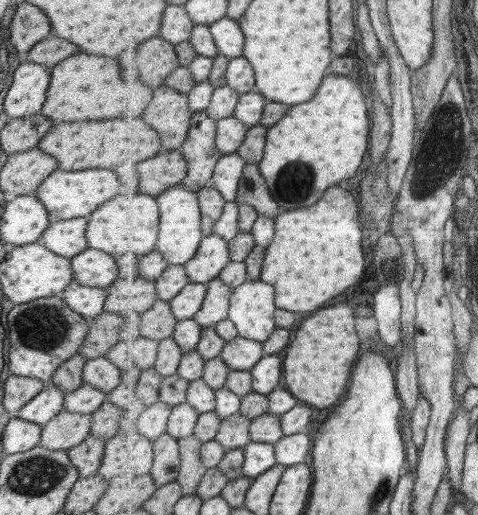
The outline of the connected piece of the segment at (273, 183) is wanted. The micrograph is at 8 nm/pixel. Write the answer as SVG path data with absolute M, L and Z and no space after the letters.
M329 74L317 98L294 105L285 118L270 127L266 157L259 165L282 208L313 206L331 186L355 176L361 178L368 165L365 158L371 150L373 124L363 88L347 74Z

